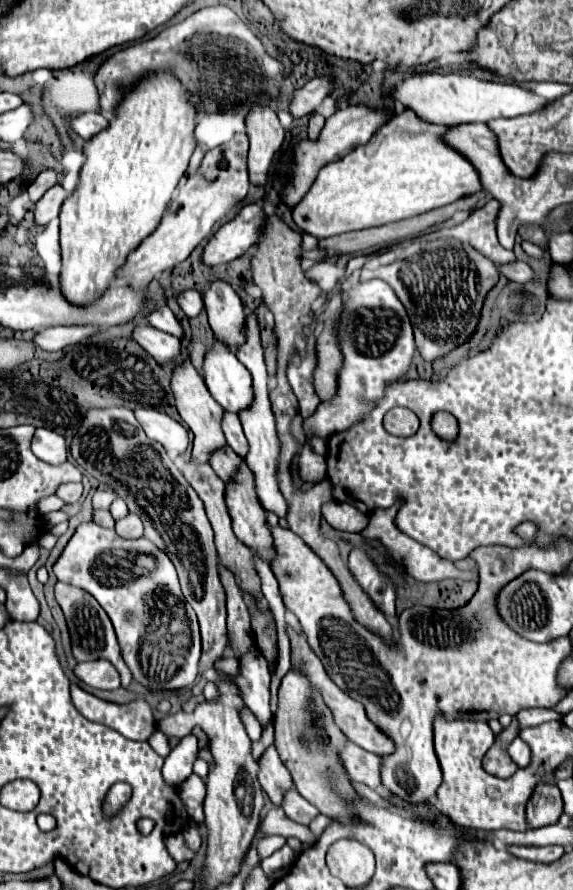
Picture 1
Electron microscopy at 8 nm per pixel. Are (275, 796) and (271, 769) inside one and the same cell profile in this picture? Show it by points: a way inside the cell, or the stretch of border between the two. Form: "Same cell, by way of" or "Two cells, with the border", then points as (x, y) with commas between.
Same cell, by way of (271, 781)

